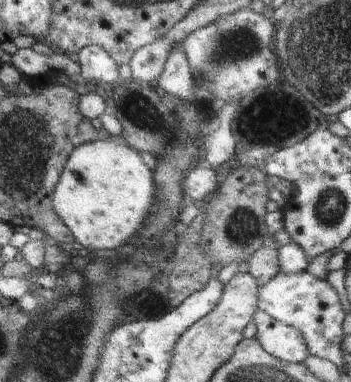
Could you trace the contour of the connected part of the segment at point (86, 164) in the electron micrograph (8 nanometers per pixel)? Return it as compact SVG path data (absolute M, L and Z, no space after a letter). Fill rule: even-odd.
M112 137L82 143L74 148L54 188L52 205L54 213L67 227L68 233L84 250L120 250L120 246L128 242L138 232L138 228L142 228L144 220L152 212L155 198L154 172L148 168L138 151L127 146L120 137Z

